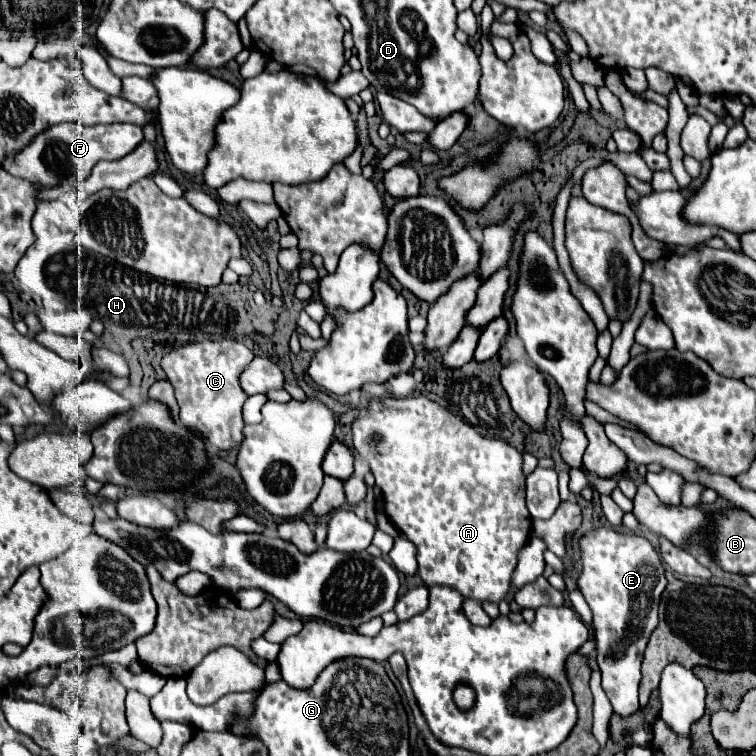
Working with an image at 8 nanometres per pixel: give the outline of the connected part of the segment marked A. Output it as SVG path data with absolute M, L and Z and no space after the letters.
M383 398L371 400L369 410L353 422L353 448L369 462L371 472L375 476L375 484L381 488L385 496L385 512L389 520L417 546L419 550L419 576L423 578L425 586L449 586L457 588L463 598L473 598L477 602L501 602L511 588L511 574L517 564L517 552L527 544L529 530L531 530L531 516L525 506L525 476L521 472L521 452L497 438L483 438L473 426L465 424L461 418L453 416L449 410L441 408L439 404L427 398Z

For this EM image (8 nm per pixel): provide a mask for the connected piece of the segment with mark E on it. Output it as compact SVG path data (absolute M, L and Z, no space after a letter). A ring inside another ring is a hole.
M601 526L579 538L581 574L575 578L585 602L593 614L595 660L603 674L603 688L611 700L613 712L629 716L639 710L641 660L651 632L659 620L659 600L667 586L661 554L653 544L633 532L619 532Z

